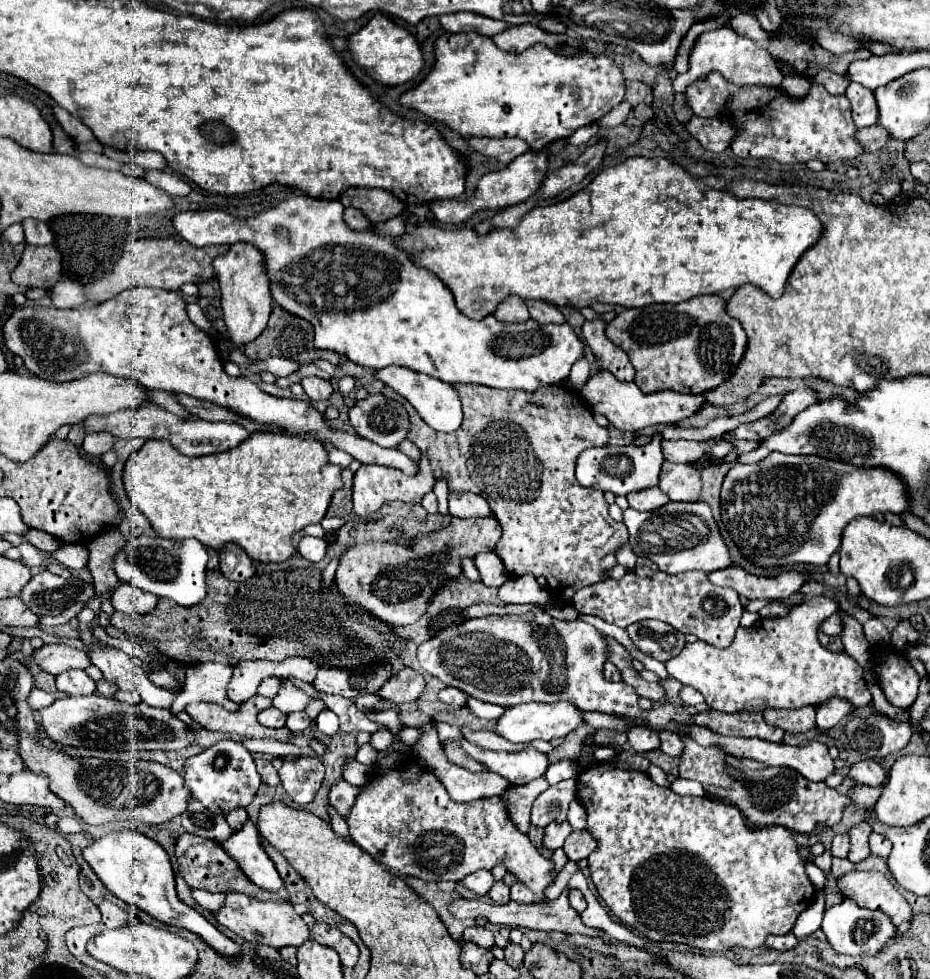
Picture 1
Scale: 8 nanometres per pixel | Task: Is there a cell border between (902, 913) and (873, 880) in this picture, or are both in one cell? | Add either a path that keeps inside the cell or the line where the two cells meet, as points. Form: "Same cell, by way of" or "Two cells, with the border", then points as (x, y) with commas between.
Same cell, by way of (902, 910)

